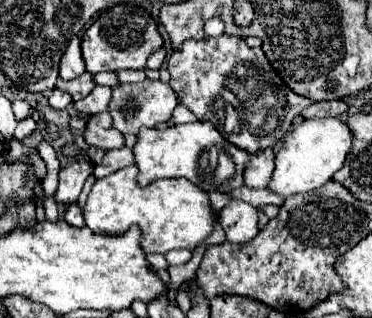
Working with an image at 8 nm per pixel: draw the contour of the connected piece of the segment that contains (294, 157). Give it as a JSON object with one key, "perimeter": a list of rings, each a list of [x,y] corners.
{"perimeter":[[[336,116],[302,120],[294,126],[294,130],[286,134],[280,150],[276,152],[276,170],[268,188],[286,198],[290,194],[310,192],[324,186],[334,176],[334,172],[342,168],[344,158],[352,150],[352,142],[354,132],[346,122],[342,122]]]}

